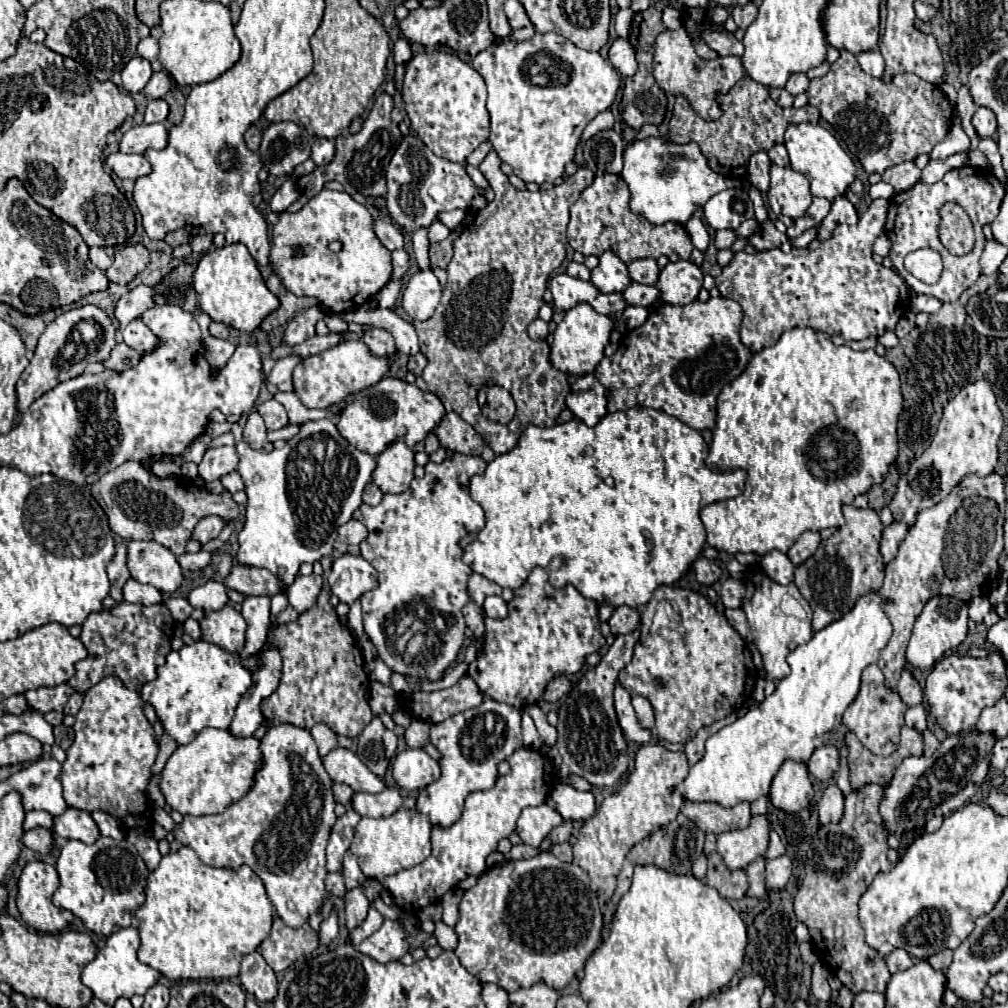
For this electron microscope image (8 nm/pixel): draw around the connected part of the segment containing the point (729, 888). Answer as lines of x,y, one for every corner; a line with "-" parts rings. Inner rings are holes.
716,852
710,854
710,858
708,858
706,884
714,886
722,894
722,898
728,898
728,900
740,900
746,896
746,890
748,890
746,872
728,870

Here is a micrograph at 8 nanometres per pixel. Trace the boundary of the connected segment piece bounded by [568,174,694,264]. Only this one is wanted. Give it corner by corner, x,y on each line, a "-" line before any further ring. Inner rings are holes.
618,174
596,176
594,182
582,190
580,198
570,208
568,244
584,256
602,256
606,250
612,250
624,264
646,256
654,260
666,256
670,262
688,260
694,248
684,226
672,222
652,226
642,216
632,214
628,208
628,186

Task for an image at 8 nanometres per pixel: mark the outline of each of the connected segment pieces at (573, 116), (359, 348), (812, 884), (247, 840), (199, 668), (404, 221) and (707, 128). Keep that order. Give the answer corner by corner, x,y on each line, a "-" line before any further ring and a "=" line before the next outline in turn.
534,34
530,40
504,44
492,44
472,60
474,70
478,70
488,86
488,112
490,112
490,142
498,158
512,166
514,174
524,182
554,184
564,174
564,166
572,162
582,130
600,112
608,110
620,88
620,72
600,56
600,52
590,52
576,48
560,34
=
342,340
338,346
324,350
316,356
304,358
292,374
294,392
306,408
330,408
340,404
346,396
358,394
364,388
380,382
388,372
388,360
370,354
362,340
=
868,784
858,792
850,792
844,802
844,818
838,824
826,824
818,830
820,840
808,850
806,874
794,898
794,912
798,920
808,926
818,956
828,964
830,972
856,994
862,990
884,992
890,980
884,958
872,946
866,946
864,930
858,922
860,896
876,874
892,868
886,858
886,840
890,834
882,828
878,814
882,790
884,786
=
280,724
266,732
266,736
260,740
262,750
262,766
258,766
258,774
254,776
254,786
248,790
246,796
232,802
222,814
210,814
210,816
184,816
180,824
176,824
164,808
158,806
156,798
160,792
148,790
154,820
166,828
166,832
172,832
174,838
182,846
190,846
204,864
216,866
216,868
240,868
240,864
248,864
264,882
270,902
276,908
276,914
284,920
290,928
300,928
314,912
318,912
324,906
326,888
326,844
330,838
330,830
336,822
334,814
334,796
332,796
332,780
326,774
322,760
318,756
316,742
312,734
304,728
292,726
292,724
=
198,640
178,652
172,650
166,656
166,664
158,668
156,680
142,686
140,696
156,710
164,732
178,744
188,744
206,726
226,730
232,722
238,700
246,694
250,684
252,674
240,666
238,654
230,654
220,646
=
404,136
398,150
394,152
388,172
388,194
386,208
400,228
414,232
418,228
428,228
438,220
440,212
450,212
456,208
468,208
472,198
478,194
476,184
466,172
466,164
450,162
436,156
418,136
=
748,76
740,78
728,94
720,94
718,102
720,102
720,108
724,110
724,116
716,122
708,122
708,120
702,120
690,108
688,100
684,96
678,96
672,118
668,122
668,130
670,130
668,138
678,144
686,144
690,140
698,142
714,172
718,172
726,178
744,178
748,160
752,154
756,154
760,150
768,152
772,146
784,142
784,132
791,124
793,109
787,108
786,112
784,108
780,108
770,98
770,90
766,86
750,80

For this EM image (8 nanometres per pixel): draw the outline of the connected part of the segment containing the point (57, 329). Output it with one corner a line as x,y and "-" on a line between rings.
86,304
60,314
50,326
46,326
34,350
34,358
30,360
28,368
22,372
16,384
20,412
26,412
36,398
40,398
44,392
52,390
60,382
80,376
90,362
104,362
114,346
116,346
116,326
102,308

